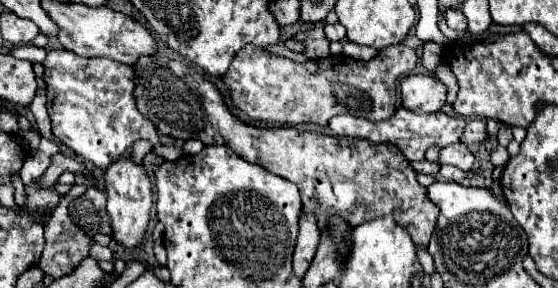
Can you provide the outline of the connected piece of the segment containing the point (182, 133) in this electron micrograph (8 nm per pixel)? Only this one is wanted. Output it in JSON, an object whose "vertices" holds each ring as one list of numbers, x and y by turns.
{"vertices":[[141,56,133,68,133,98,137,102,137,110,145,118,149,118,155,128,163,136,171,136,177,140,191,140,197,138,203,144,227,144,237,156,263,166,265,170,287,178,297,184,303,200,303,212,313,212,317,216,319,228,323,230,327,226,327,216,329,214,339,214,343,216,351,228,359,226,365,220,373,220,375,216,385,216,393,214,395,222,405,226,405,230,411,234,413,242,417,246,427,246,429,238,435,230,439,210,429,202,425,188,417,182,417,172,411,168,407,158,397,150,397,146,381,142,369,142,369,140,359,140,359,138,335,138,335,136,325,136,317,132,303,132,297,128,257,128,241,122,237,116,229,112,229,108,223,102,221,92,217,90,215,84,211,84,205,76,193,70,187,62,181,60,169,60,163,56]]}

